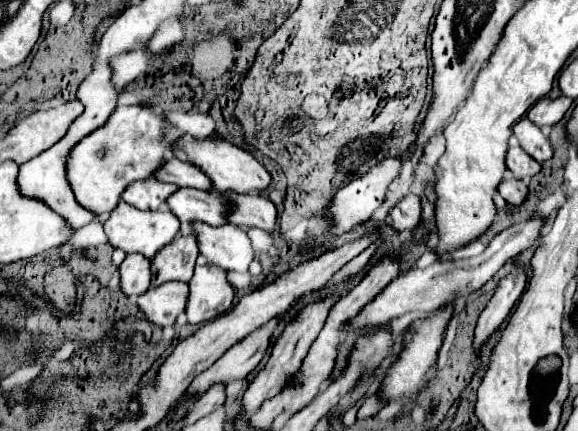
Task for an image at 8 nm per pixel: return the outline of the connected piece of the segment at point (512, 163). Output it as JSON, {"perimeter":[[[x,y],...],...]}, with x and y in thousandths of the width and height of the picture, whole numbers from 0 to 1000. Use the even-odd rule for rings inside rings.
{"perimeter":[[[884,339],[877,353],[877,390],[888,399],[891,413],[919,413],[926,404],[933,404],[936,381],[929,371],[922,371],[905,343],[898,339]]]}

